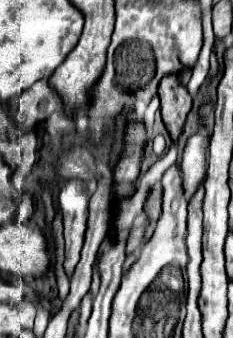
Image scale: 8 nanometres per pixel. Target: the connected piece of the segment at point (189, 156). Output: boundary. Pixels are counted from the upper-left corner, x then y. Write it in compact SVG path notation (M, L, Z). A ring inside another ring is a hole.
M192 135L186 143L184 157L182 157L182 179L184 179L184 197L190 201L198 191L206 175L206 151L209 140L206 136Z

